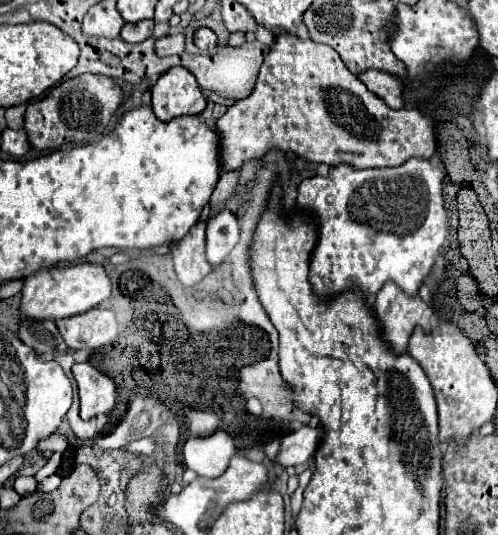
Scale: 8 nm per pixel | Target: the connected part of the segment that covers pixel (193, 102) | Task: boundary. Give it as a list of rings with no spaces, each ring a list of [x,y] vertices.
[[[172,67],[152,87],[152,109],[160,121],[180,115],[198,115],[206,107],[200,85],[184,67]]]

